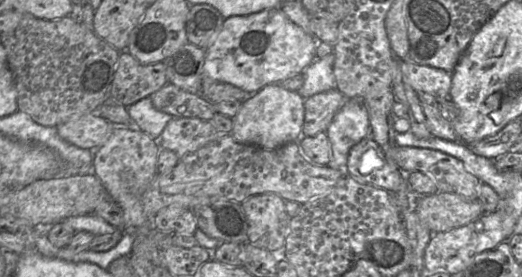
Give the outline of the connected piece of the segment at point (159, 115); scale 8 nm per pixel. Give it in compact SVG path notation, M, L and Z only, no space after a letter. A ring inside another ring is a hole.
M150 96L126 107L136 127L156 141L167 123L174 118L171 114L156 109Z

